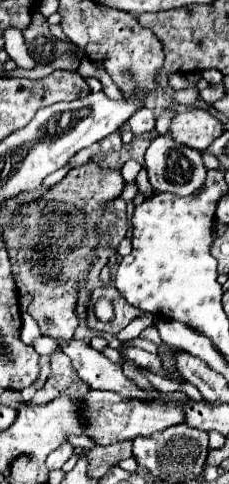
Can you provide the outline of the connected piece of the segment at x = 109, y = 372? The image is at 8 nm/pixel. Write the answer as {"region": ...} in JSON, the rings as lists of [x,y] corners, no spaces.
{"region":[[[69,339],[69,341],[59,341],[59,343],[61,343],[61,351],[71,357],[77,375],[91,389],[117,391],[119,395],[123,395],[127,399],[141,399],[141,401],[151,399],[133,381],[129,381],[123,375],[121,365],[111,363],[101,351],[89,347],[85,341]]]}

